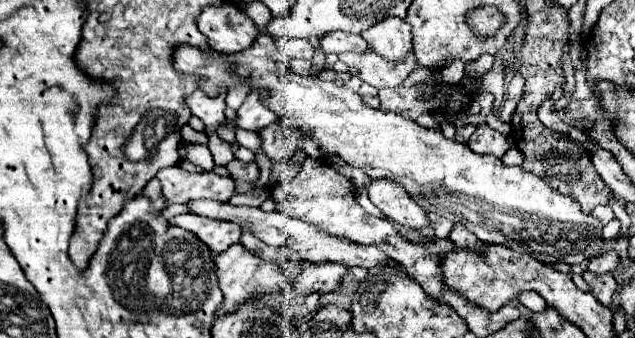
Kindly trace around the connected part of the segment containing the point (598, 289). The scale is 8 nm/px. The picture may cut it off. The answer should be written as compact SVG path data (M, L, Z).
M585 271L585 273L583 273L583 279L585 279L585 283L593 289L593 295L595 295L595 299L597 299L599 303L603 303L603 305L609 305L609 303L611 303L613 293L617 291L617 281L615 281L615 277L613 277L611 273L595 275L595 273Z

